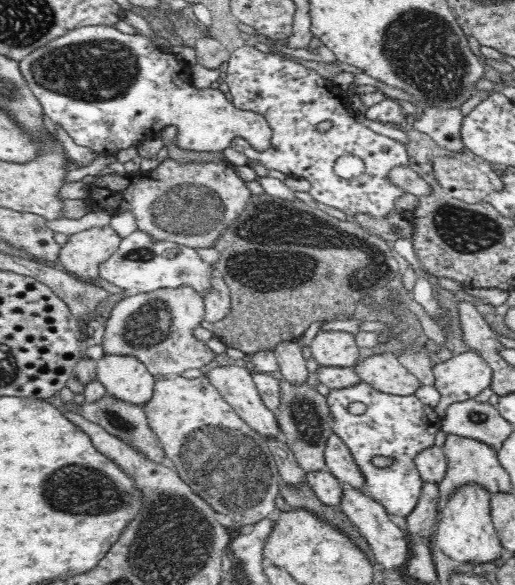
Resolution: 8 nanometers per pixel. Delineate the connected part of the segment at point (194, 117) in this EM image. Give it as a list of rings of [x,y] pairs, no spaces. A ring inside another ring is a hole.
[[[86,25],[78,28],[72,28],[72,30],[66,31],[66,34],[50,40],[48,44],[36,48],[22,58],[19,61],[19,67],[26,80],[26,83],[32,89],[35,94],[35,98],[41,102],[45,115],[55,122],[57,125],[62,127],[71,136],[76,144],[80,146],[86,146],[97,153],[106,153],[108,155],[116,155],[119,150],[126,150],[126,148],[137,147],[144,140],[148,138],[156,138],[160,136],[162,131],[167,126],[176,126],[177,132],[172,140],[173,144],[182,148],[190,149],[191,151],[197,152],[208,152],[208,151],[222,151],[224,148],[231,146],[232,139],[245,139],[250,146],[258,151],[264,152],[271,146],[271,138],[273,137],[273,129],[267,123],[267,120],[258,113],[252,111],[243,111],[236,108],[232,102],[229,102],[220,90],[213,90],[212,88],[202,88],[198,90],[191,82],[191,65],[182,59],[177,59],[176,55],[172,53],[164,53],[156,45],[154,45],[150,39],[144,35],[134,33],[126,34],[120,30],[116,30],[111,25]]]

